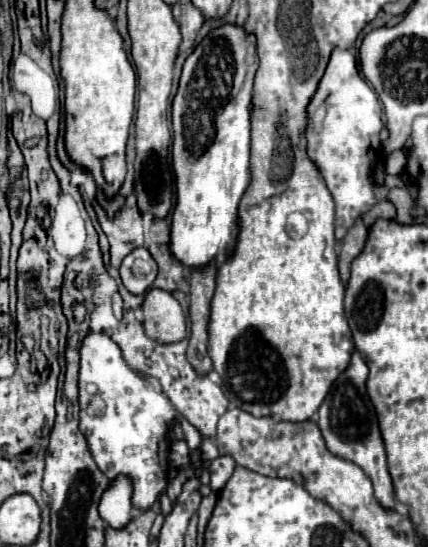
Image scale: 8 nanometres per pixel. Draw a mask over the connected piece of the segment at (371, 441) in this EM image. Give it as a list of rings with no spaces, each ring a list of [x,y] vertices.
[[[353,353],[351,365],[337,377],[329,395],[325,397],[323,405],[319,407],[319,429],[323,433],[327,449],[331,453],[359,465],[365,471],[365,475],[371,479],[379,505],[383,509],[391,511],[395,507],[395,487],[393,487],[393,481],[391,481],[391,475],[387,469],[385,445],[381,439],[377,415],[375,415],[375,409],[365,391],[367,373],[369,373],[367,363],[361,359],[359,353]]]

